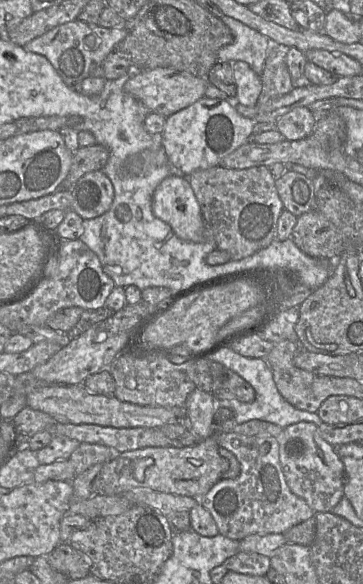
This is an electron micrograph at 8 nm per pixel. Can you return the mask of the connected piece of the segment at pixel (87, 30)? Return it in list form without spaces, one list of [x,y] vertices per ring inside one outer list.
[[[77,19],[49,30],[23,47],[46,57],[71,89],[83,95],[96,96],[101,93],[107,81],[102,77],[102,64],[127,34],[127,24],[124,28],[108,29]]]

